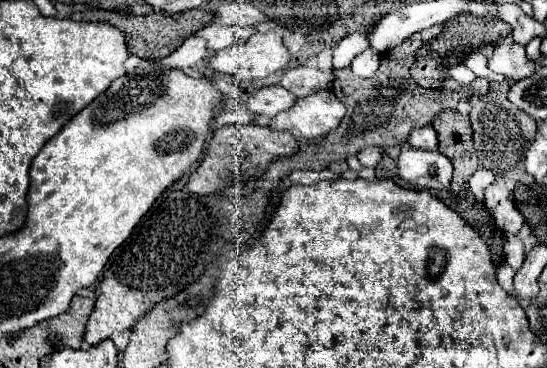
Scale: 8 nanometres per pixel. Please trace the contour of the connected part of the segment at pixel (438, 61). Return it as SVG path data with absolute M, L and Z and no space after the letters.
M475 16L453 18L443 26L443 32L441 32L441 36L437 40L427 42L427 46L423 46L417 52L417 60L415 60L413 68L411 68L411 76L417 80L419 86L439 90L443 86L443 80L445 80L445 70L451 64L459 62L457 56L471 54L471 52L479 50L483 44L499 44L509 34L511 34L511 26L507 22L503 22L503 20L499 20L499 18L485 18L485 20L475 18Z

